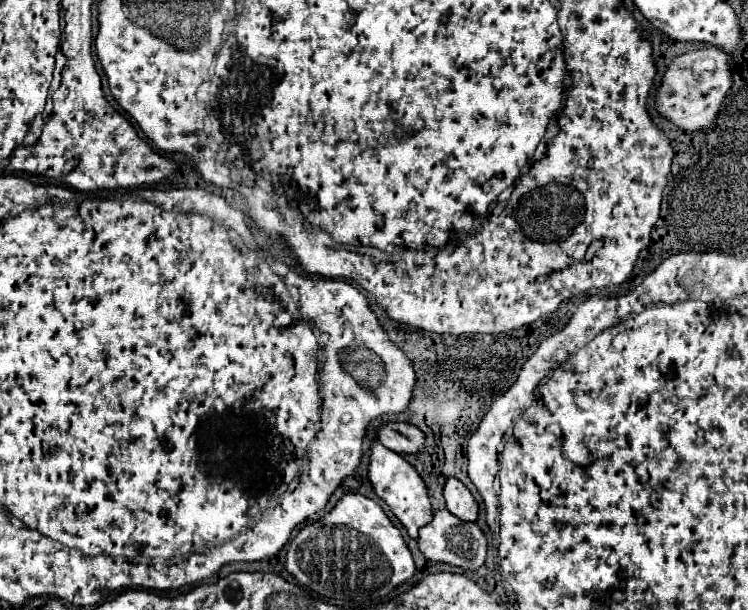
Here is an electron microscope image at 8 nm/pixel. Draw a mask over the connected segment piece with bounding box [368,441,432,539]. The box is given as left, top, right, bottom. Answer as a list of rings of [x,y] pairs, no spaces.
[[[372,441],[370,445],[370,465],[368,465],[368,479],[380,499],[386,501],[386,505],[392,509],[392,513],[398,517],[398,521],[408,529],[408,535],[412,539],[418,539],[418,529],[430,523],[432,519],[432,505],[428,501],[426,485],[418,471],[396,451],[386,449],[380,441]]]

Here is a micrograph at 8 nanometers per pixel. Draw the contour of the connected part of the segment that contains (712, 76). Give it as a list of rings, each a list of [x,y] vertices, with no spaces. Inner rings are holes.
[[[716,47],[690,51],[678,55],[670,63],[656,95],[656,107],[664,117],[668,117],[682,131],[708,129],[714,123],[716,113],[730,85],[732,85],[732,77],[730,77],[730,65],[726,53],[722,53]]]

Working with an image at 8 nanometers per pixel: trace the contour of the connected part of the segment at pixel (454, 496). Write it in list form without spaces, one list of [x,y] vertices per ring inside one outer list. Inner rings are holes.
[[[456,477],[446,479],[444,499],[446,499],[446,507],[448,507],[450,513],[454,513],[454,515],[458,515],[460,519],[466,519],[466,521],[476,521],[478,503],[472,497],[472,493],[466,489],[466,485],[462,481],[458,481]]]

